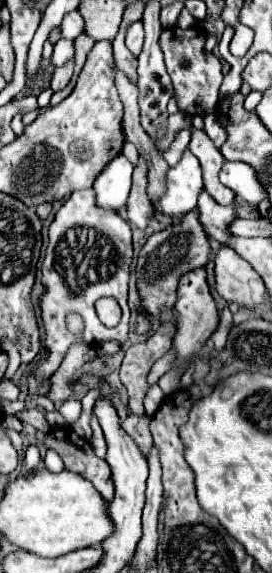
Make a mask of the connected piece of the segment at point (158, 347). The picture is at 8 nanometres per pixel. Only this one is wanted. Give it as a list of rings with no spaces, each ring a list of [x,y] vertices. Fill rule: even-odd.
[[[161,322],[159,330],[147,342],[135,344],[125,352],[119,376],[129,392],[129,410],[135,416],[145,416],[143,410],[143,398],[147,394],[145,376],[153,362],[169,352],[173,334],[175,334],[173,322]]]

